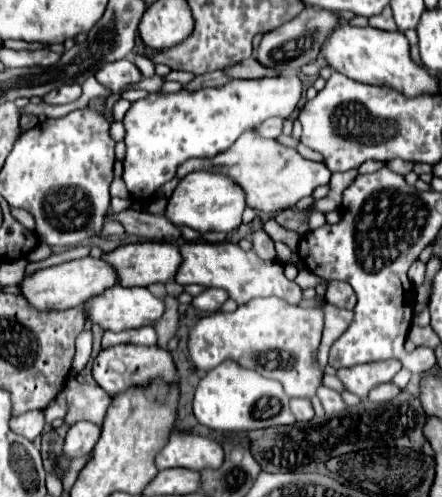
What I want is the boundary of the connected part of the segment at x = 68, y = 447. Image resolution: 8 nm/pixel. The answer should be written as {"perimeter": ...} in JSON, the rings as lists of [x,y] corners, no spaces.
{"perimeter":[[[76,422],[70,426],[68,434],[66,434],[66,442],[64,442],[64,454],[66,458],[78,458],[78,456],[86,456],[92,452],[94,444],[100,438],[100,428],[94,426],[92,422]]]}

